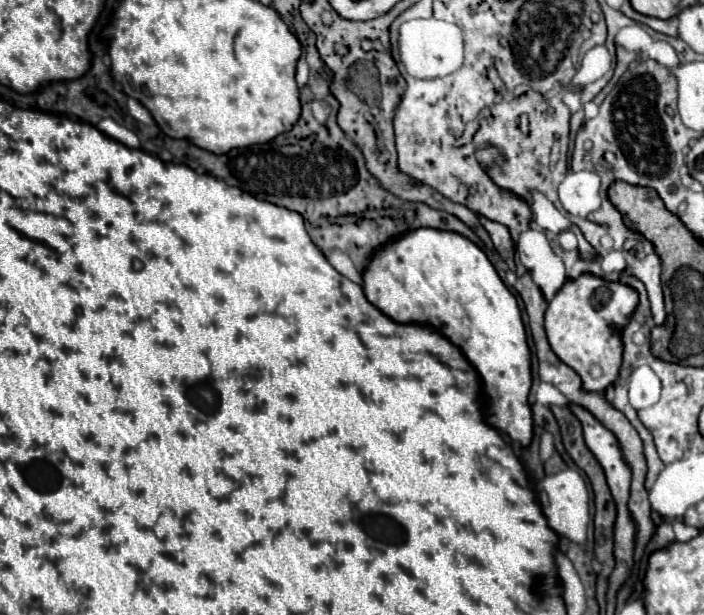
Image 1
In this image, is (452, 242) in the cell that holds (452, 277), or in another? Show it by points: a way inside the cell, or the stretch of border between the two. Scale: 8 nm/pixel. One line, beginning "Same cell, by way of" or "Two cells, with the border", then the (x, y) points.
Same cell, by way of (446, 260)

